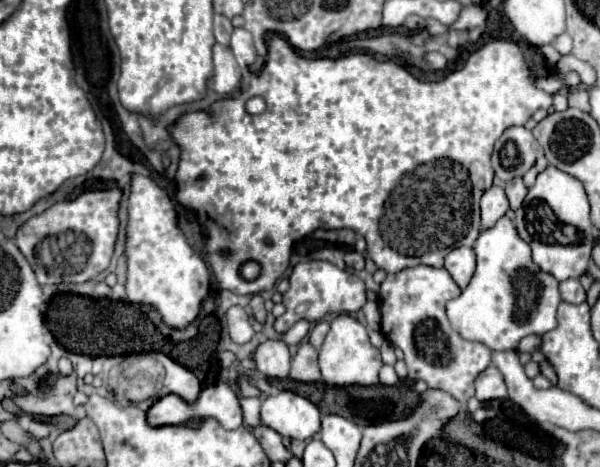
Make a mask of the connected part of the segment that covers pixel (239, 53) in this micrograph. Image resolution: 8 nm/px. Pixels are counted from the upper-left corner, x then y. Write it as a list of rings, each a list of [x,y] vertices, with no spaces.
[[[236,28],[232,32],[230,48],[232,48],[234,56],[236,56],[236,62],[242,68],[248,68],[250,64],[254,64],[254,60],[256,60],[256,48],[254,48],[254,42],[252,42],[252,34],[248,34],[248,30]]]

